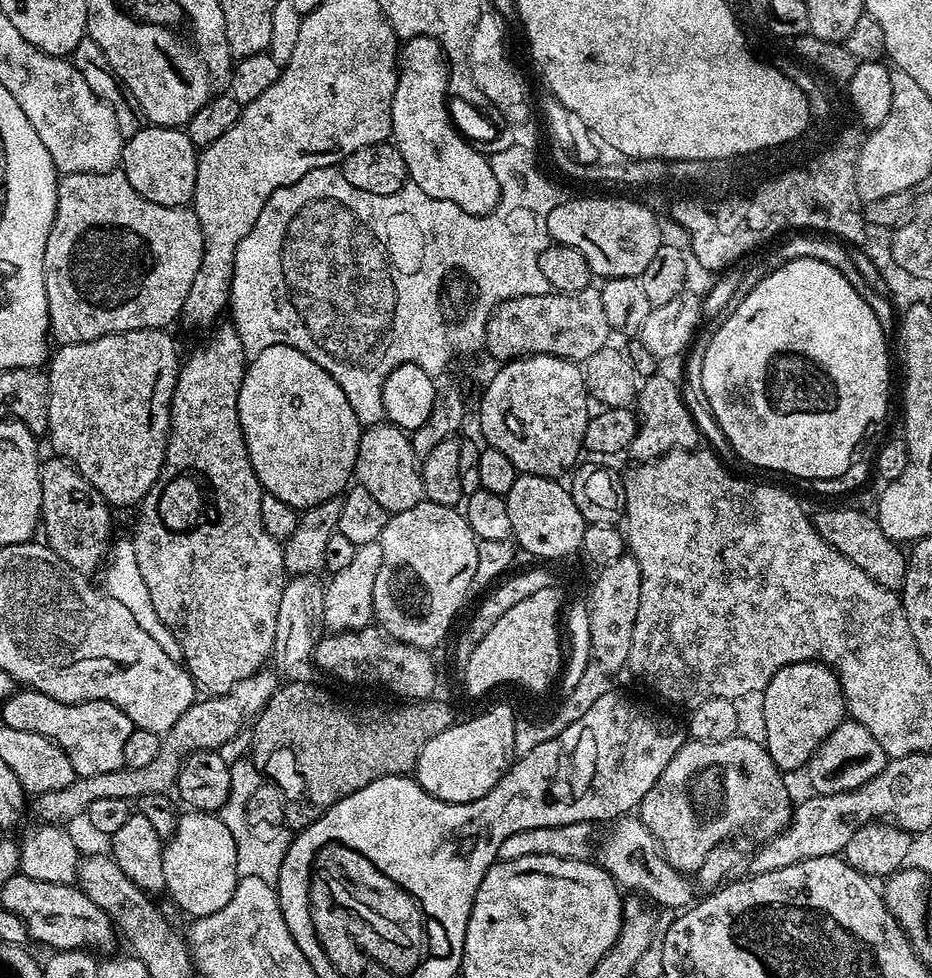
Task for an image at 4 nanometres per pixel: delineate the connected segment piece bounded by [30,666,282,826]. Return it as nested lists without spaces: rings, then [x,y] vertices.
[[[268,666],[261,668],[250,678],[238,682],[238,686],[234,686],[226,694],[197,699],[196,703],[191,704],[186,710],[186,714],[182,714],[182,718],[178,718],[178,722],[174,722],[174,726],[170,726],[170,730],[163,733],[157,757],[148,766],[123,767],[107,774],[77,777],[74,783],[61,790],[46,790],[39,793],[33,799],[36,801],[33,804],[31,801],[30,804],[31,811],[32,808],[36,811],[37,821],[66,826],[78,817],[81,819],[95,799],[122,798],[132,802],[144,794],[165,794],[171,791],[175,787],[185,757],[202,749],[212,751],[223,749],[222,746],[230,743],[244,727],[245,731],[255,721],[266,706],[266,702],[270,702],[270,698],[282,683],[281,677],[276,677],[270,668]]]

